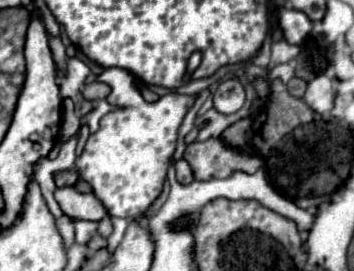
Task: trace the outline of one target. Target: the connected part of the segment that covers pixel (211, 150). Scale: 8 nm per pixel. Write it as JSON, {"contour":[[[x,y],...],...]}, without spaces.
{"contour":[[[223,139],[195,141],[185,147],[183,159],[191,165],[193,177],[197,181],[209,181],[219,177],[229,177],[235,169],[247,169],[255,173],[261,167],[261,159],[247,153],[237,153]]]}

